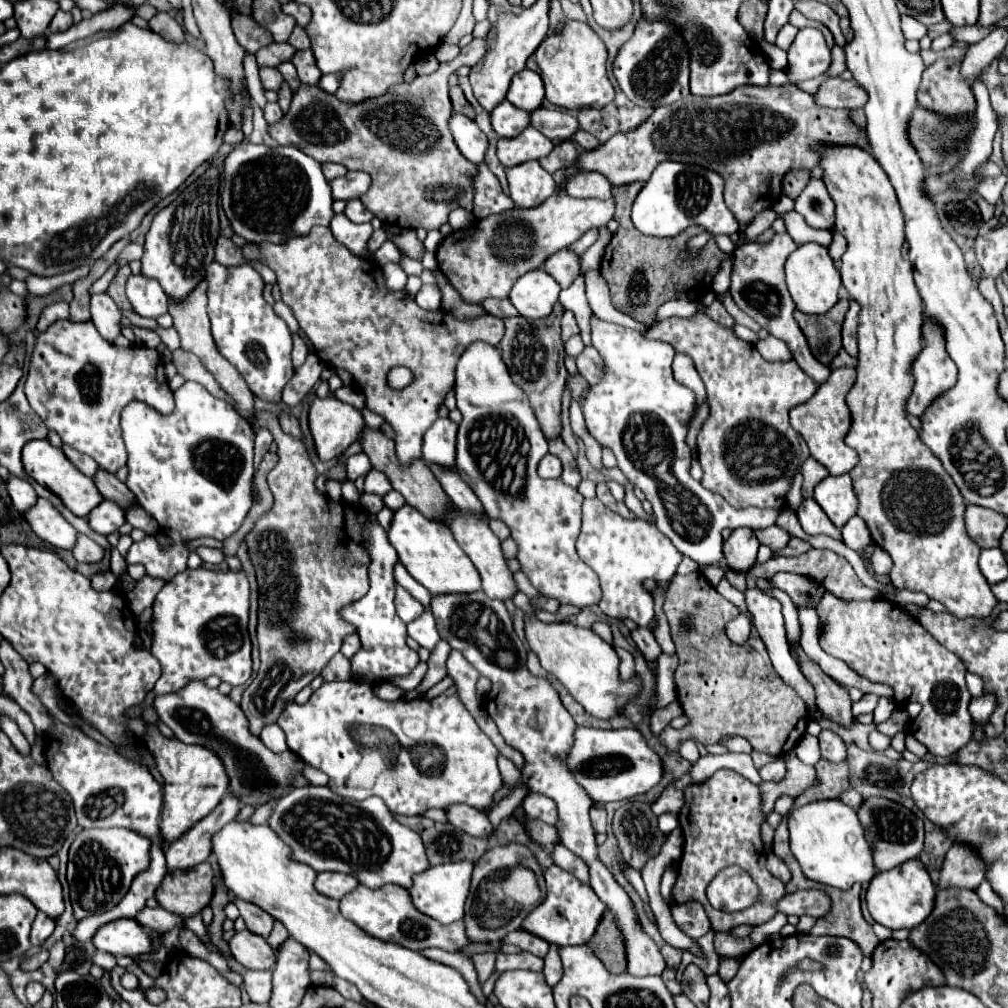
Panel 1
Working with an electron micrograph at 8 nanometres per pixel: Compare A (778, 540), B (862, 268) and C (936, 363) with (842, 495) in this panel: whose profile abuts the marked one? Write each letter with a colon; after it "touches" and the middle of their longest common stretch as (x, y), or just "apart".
A: apart
B: touches (853, 492)
C: apart

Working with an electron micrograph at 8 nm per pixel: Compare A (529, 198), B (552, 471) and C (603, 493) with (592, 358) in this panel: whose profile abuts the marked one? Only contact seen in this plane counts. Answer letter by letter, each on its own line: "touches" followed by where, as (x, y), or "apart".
A: apart
B: apart
C: apart

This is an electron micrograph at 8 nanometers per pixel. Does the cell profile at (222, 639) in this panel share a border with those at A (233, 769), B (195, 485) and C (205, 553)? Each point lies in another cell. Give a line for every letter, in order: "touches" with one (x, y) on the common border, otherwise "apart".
A: touches (180, 690)
B: touches (181, 570)
C: touches (199, 556)

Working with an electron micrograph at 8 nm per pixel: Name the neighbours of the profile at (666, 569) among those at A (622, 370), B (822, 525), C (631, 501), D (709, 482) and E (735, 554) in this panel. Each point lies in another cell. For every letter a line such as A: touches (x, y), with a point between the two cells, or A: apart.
A: touches (669, 539)
B: apart
C: touches (645, 520)
D: apart
E: apart

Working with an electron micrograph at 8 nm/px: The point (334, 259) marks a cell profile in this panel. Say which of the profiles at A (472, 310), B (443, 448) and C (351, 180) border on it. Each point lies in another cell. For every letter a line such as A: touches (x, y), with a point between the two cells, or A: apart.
A: touches (462, 318)
B: touches (424, 435)
C: apart

